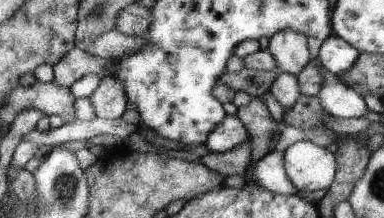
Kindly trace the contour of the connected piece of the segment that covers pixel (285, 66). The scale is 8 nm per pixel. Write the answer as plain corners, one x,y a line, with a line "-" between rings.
282,28
266,41
267,52
274,58
278,72
295,76
311,61
307,37
292,28

